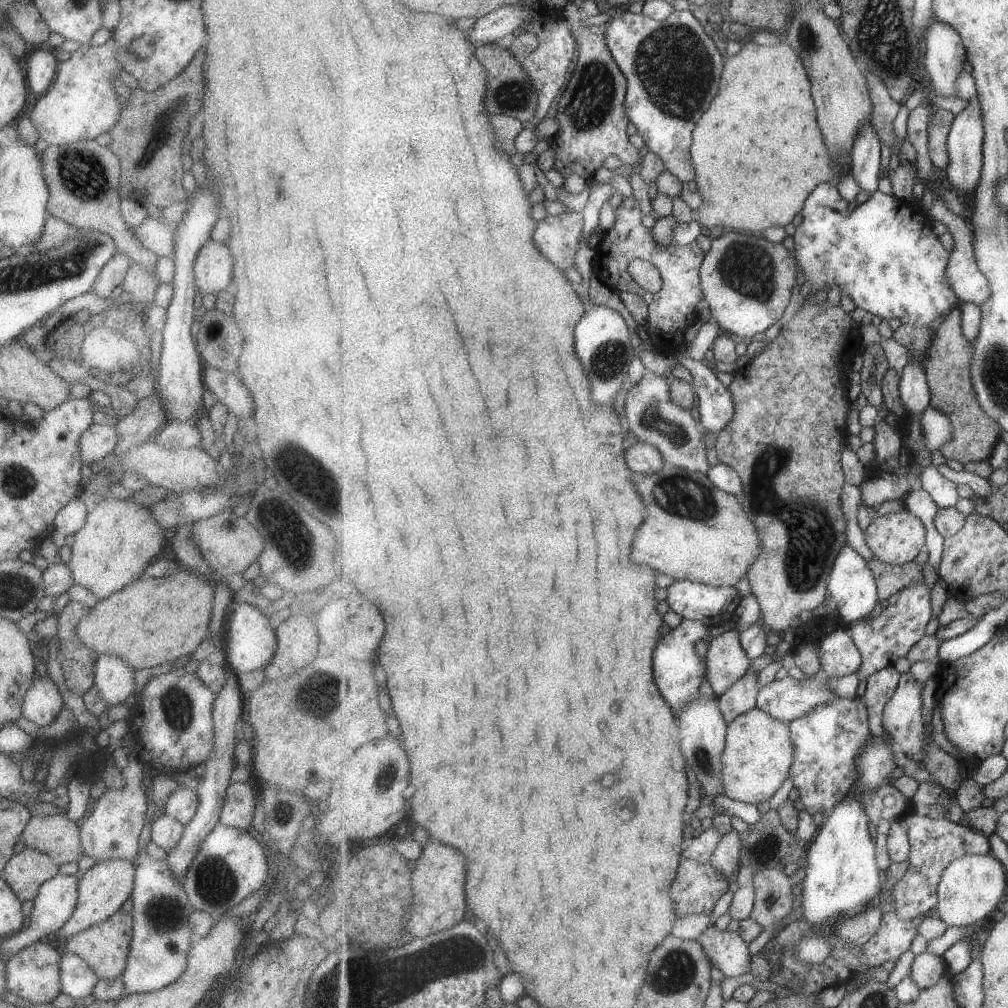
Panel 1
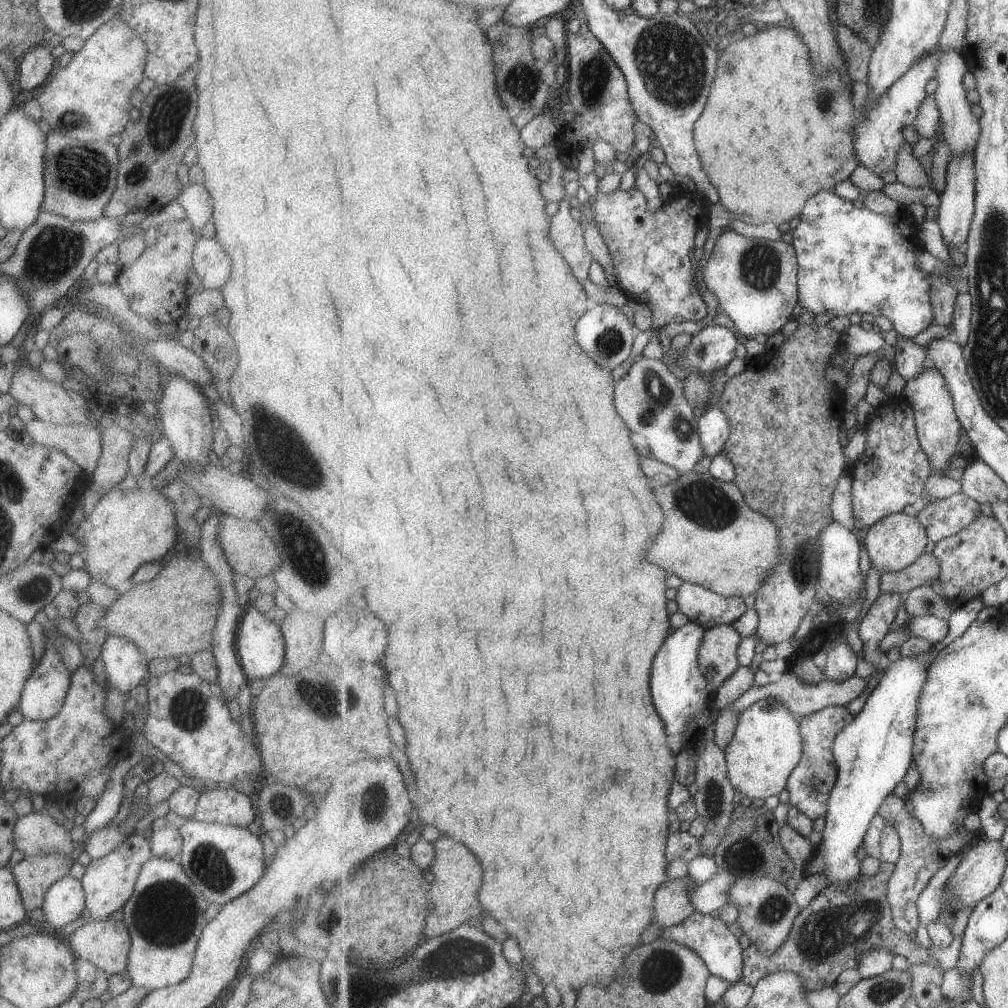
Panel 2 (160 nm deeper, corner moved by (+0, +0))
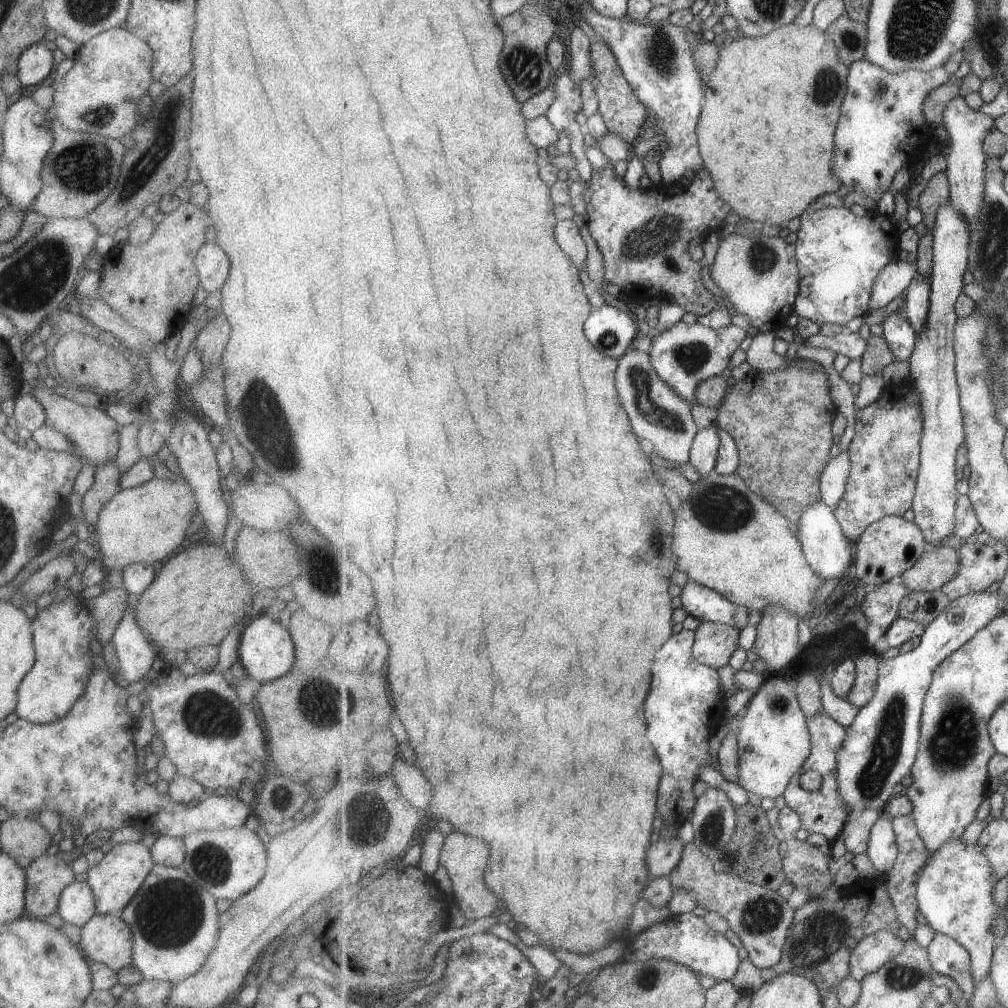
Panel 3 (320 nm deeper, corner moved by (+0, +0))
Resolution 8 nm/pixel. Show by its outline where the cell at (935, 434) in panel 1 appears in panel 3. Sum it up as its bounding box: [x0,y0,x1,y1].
[909,198,972,547]

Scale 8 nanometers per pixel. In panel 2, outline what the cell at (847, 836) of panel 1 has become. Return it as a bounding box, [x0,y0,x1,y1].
[818,651,936,887]

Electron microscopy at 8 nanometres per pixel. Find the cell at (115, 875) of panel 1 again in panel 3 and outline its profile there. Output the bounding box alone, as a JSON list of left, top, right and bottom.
[85,841,153,914]

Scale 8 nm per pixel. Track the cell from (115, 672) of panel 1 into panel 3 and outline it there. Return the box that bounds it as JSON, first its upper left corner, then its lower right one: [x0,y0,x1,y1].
[110,606,158,685]

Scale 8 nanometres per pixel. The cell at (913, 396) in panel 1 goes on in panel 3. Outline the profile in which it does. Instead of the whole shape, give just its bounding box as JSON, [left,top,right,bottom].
[881,310,918,362]

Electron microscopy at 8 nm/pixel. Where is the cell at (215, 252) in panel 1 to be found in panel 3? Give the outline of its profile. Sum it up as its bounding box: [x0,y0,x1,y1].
[193,243,230,293]

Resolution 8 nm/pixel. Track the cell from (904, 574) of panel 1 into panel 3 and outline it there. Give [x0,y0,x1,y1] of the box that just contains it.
[902,547,959,591]

